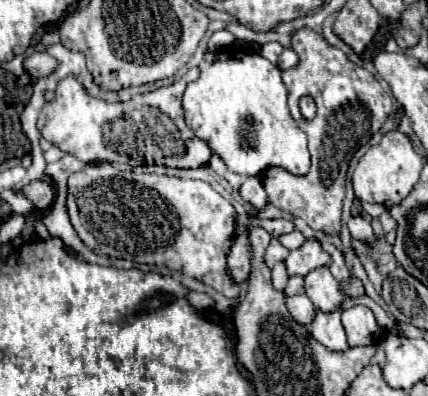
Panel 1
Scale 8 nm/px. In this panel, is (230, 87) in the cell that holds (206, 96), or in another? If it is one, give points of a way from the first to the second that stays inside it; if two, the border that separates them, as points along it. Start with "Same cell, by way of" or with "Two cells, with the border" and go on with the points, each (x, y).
Same cell, by way of (219, 96)

